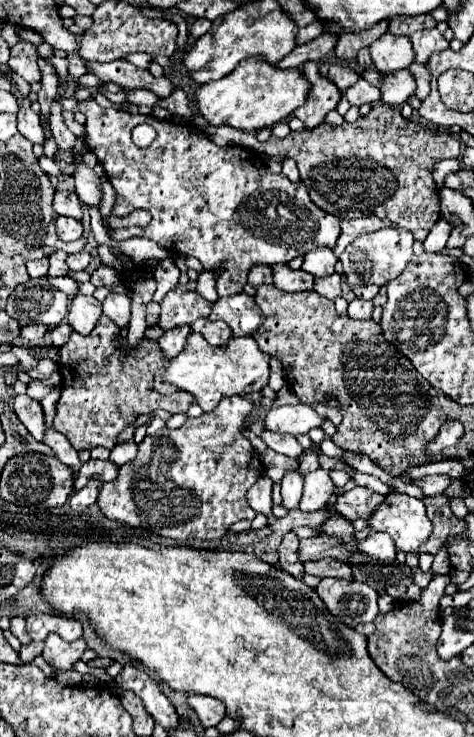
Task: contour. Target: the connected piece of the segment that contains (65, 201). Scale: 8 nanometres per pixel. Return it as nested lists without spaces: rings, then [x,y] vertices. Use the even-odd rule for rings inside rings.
[[[56,190],[52,206],[60,216],[72,216],[76,220],[80,220],[84,212],[84,208],[80,206],[80,200],[76,198],[76,192],[70,192],[70,190]]]

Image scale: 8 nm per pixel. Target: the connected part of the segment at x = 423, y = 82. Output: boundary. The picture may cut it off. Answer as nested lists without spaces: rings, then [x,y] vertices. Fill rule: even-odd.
[[[413,62],[408,69],[413,74],[416,81],[415,94],[420,100],[424,100],[430,91],[431,74],[428,68],[423,64]]]

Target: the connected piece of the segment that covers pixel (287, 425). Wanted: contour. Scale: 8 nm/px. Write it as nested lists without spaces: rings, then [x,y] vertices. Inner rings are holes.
[[[296,404],[296,406],[280,406],[272,408],[264,418],[264,430],[272,430],[278,434],[306,434],[310,428],[318,428],[324,422],[322,416],[314,412],[308,404]]]

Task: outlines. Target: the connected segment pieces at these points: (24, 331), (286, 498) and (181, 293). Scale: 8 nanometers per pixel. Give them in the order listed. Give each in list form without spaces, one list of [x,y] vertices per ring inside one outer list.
[[[32,324],[32,326],[20,328],[20,336],[22,336],[24,340],[28,340],[28,342],[40,340],[42,336],[46,336],[46,332],[48,332],[48,326],[44,326],[44,324]]]
[[[288,472],[282,478],[282,506],[286,506],[288,510],[298,508],[300,502],[300,494],[304,488],[304,478],[298,472]]]
[[[184,284],[172,288],[160,302],[158,326],[172,330],[178,326],[192,326],[196,318],[208,318],[212,304],[206,302],[198,292],[188,290]]]

